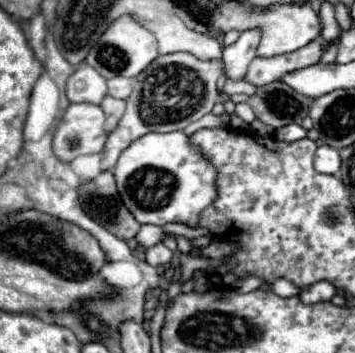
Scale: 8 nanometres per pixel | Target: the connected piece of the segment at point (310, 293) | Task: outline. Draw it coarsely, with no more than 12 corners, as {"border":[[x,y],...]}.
{"border":[[330,282],[302,288],[300,300],[316,304],[332,300],[336,288]]}

